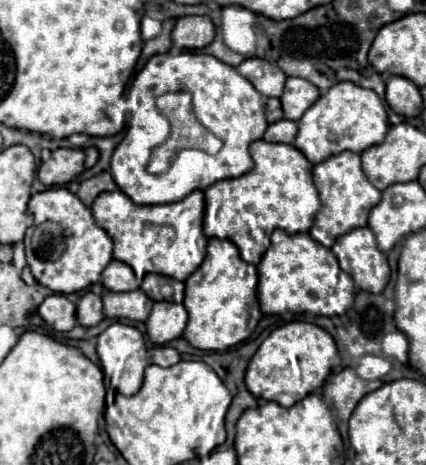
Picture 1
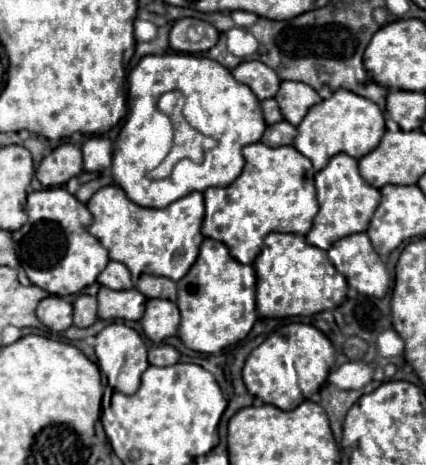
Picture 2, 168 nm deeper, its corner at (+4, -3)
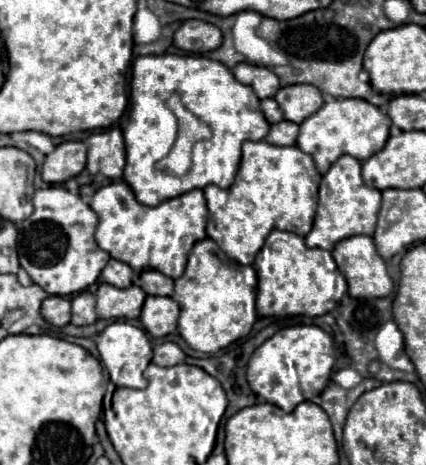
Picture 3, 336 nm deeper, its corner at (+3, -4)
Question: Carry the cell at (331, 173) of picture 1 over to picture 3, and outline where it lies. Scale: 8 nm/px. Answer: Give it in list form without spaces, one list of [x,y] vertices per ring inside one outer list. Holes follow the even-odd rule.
[[[340,156],[322,176],[314,226],[310,234],[304,238],[306,246],[326,250],[326,244],[336,244],[348,236],[356,234],[372,236],[376,228],[376,214],[380,210],[380,198],[382,198],[380,190],[364,184],[360,174],[360,162],[352,156]]]

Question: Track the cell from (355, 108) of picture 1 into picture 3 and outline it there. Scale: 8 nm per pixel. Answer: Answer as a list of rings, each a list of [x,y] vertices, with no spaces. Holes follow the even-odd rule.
[[[336,98],[326,102],[316,114],[306,118],[300,124],[300,134],[296,146],[314,158],[314,164],[320,174],[324,174],[342,154],[354,156],[356,160],[366,160],[384,148],[388,140],[390,120],[374,104],[362,98]]]

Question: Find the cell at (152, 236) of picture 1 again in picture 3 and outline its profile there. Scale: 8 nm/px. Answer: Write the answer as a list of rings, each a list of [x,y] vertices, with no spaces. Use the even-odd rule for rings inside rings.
[[[112,182],[92,196],[90,208],[100,220],[96,228],[98,246],[104,248],[112,258],[126,262],[136,272],[158,270],[176,280],[184,274],[194,244],[206,238],[204,228],[208,222],[208,208],[202,190],[186,192],[150,208],[134,198],[128,184]]]

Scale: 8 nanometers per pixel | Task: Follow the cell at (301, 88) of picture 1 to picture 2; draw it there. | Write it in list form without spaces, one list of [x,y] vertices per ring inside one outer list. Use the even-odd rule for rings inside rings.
[[[283,81],[279,87],[279,93],[275,95],[275,101],[279,103],[279,109],[291,125],[299,125],[301,119],[307,115],[307,111],[321,103],[323,99],[317,95],[313,87],[307,83],[297,83],[297,81]]]

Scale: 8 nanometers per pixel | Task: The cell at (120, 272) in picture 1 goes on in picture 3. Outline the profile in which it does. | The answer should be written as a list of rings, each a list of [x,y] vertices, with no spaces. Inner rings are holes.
[[[110,260],[108,268],[100,274],[100,280],[106,284],[112,284],[116,288],[128,288],[132,286],[132,268],[120,260]]]

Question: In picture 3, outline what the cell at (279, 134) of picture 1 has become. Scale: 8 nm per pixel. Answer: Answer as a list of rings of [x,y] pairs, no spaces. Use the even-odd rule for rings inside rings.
[[[282,120],[280,124],[270,126],[266,142],[274,144],[274,146],[292,146],[292,144],[296,144],[296,138],[298,138],[298,124]]]

